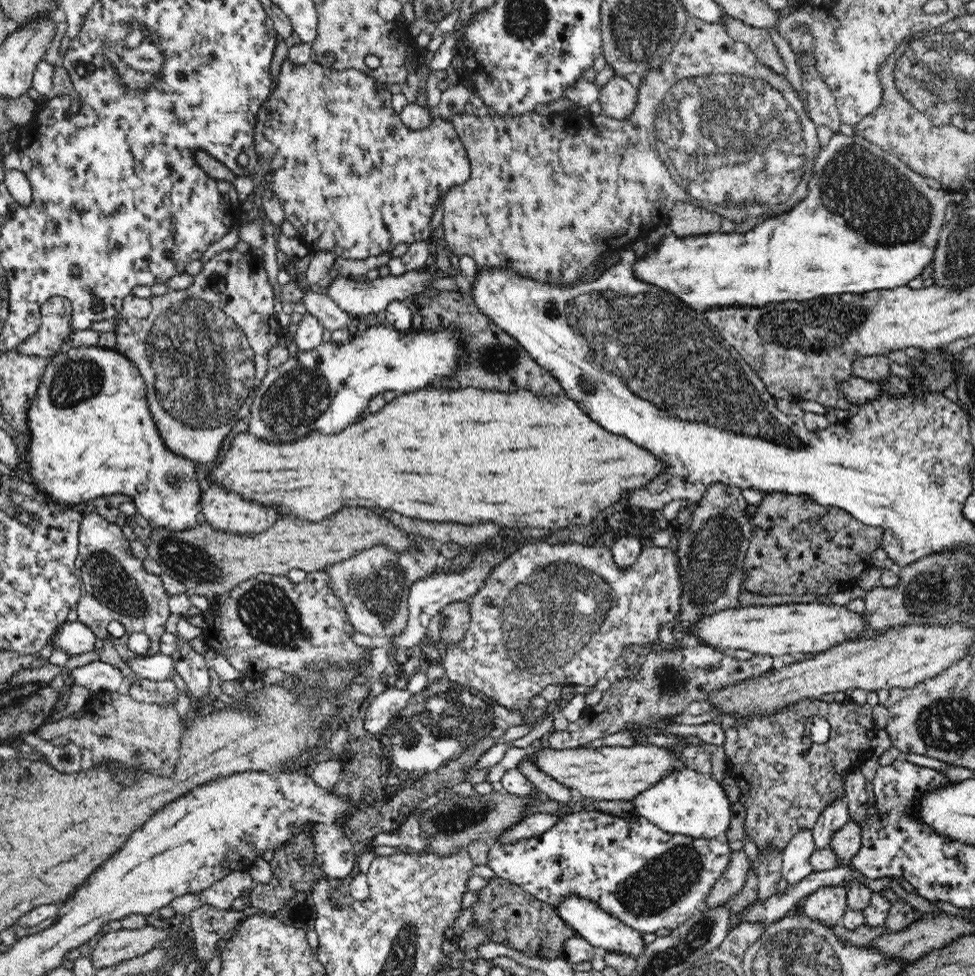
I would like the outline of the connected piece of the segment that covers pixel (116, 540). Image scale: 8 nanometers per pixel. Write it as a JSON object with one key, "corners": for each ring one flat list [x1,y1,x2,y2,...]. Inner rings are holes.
{"corners":[[94,511,83,516,78,530,78,556,75,573,82,585,81,597,77,604,77,620,92,629,96,639,110,640,124,661,140,657,128,648,128,636,134,632,144,632,152,641,146,656,161,653,160,639,166,632,166,621,173,613,168,599,167,588,161,576,150,573,130,549,130,540,116,523,106,522],[116,620,125,627,123,637,115,638,108,633,108,624]]}

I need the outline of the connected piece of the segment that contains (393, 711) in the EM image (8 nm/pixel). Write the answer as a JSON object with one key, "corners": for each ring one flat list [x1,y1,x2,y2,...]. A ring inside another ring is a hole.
{"corners":[[393,686,385,689,370,702,364,716,364,727,371,735,382,733,384,727,410,700,407,689,396,689]]}

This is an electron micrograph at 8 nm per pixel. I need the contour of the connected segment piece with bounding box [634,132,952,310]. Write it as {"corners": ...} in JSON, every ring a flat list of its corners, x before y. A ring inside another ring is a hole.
{"corners":[[843,133,833,134,826,146,821,148,818,158,814,161,814,173,809,183,809,192,795,207,781,215,771,218,765,218,759,222,752,231,746,234,708,234,708,236,690,236,678,237,667,231,664,242,660,244,660,248,654,248,653,244,648,243,650,252,645,258,636,258,634,273,638,279,655,284,664,290,678,296,680,300,684,300,688,306,698,308,698,310,710,310,716,306,732,306,740,304,740,306,762,306,767,303,786,303,788,300,810,300,810,298,818,298,818,296,830,296,830,294,864,294,870,290,890,290,890,288,898,288,908,284,910,280,918,278,922,274,922,270,928,267,935,258,936,250,940,240,940,232,944,226,944,216,946,216,946,206,952,195,945,190,934,189,928,185,928,177,924,177,918,172,914,172,908,168,895,154,880,148,877,144,866,140,863,136,856,133,846,135]]}

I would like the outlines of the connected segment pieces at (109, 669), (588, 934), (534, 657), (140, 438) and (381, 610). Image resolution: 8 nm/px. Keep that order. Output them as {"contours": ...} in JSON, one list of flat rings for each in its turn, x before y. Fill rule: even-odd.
{"contours":[[[92,661,82,667,72,668,66,675,71,684,85,686,94,693,114,692,124,680,122,672,103,661]],[[566,897,555,909,559,917,572,928,577,936,587,940,600,953,620,953,635,959,643,955,647,945,644,942,643,933,630,928,621,920,609,915,608,912,596,906,592,901,580,897]],[[675,537,665,547,656,547,650,544,650,546,641,550,639,557,631,567,622,569,614,563,610,549,602,543,595,543,593,540,583,543,574,539,570,545,553,545,546,543,546,541,541,543,524,541,516,552,510,554,493,568,488,578,486,578,485,585,470,598,471,621,469,628,462,640,446,644,446,657,443,660,444,676,454,681,459,687,472,688,474,691,479,691,481,694,492,698,492,700,498,701,502,706,515,708,522,712,531,709,530,700,532,700,532,696,540,694,547,684,560,684,565,689,570,689,576,684,594,687,598,678,605,676,608,669,621,661,621,652,627,648,628,644,639,644,643,651,652,649,652,642,658,640,658,628,662,624,674,626,679,616,683,591,683,581,679,571,679,556,676,551]],[[68,347,67,350,54,355,50,358,47,368,44,370,44,375,40,380,40,385,36,390,36,396,33,398,28,414,26,414,26,421,28,421,28,434,30,440,27,447,27,473,32,478,32,483,40,495,43,495,44,501,54,503,59,508,67,508,72,510,72,507,78,504,85,504,86,502,94,501,100,497,107,497,112,494,128,494,132,496,133,503,138,508,140,513,146,520,148,520,152,528,165,528,173,531,183,531,193,529,200,519,200,486,198,486,198,474,196,468,190,459,178,456,171,453,164,447,164,441,160,438,160,433,156,429,154,419,149,409,147,401,147,387,144,383,144,378,140,375,136,364,132,362,127,356,124,356,118,350,96,347],[143,485,144,490,138,491,138,486]],[[417,536,421,551,410,549,405,553,388,551,386,547,363,550,351,559,336,563,325,571,330,575,329,583,345,606,350,622,355,630,366,636,401,635,409,621,407,598,409,590,416,580,434,572,440,556,441,544,433,539]]]}

